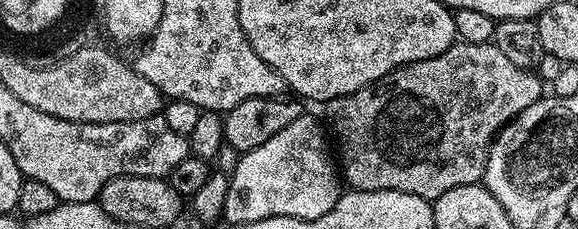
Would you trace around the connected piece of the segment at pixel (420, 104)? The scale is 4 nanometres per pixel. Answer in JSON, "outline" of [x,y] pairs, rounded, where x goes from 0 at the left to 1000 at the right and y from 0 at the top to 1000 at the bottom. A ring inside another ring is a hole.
{"outline":[[[789,183],[782,188],[773,218],[766,231],[760,231],[760,249],[739,249],[732,266],[718,266],[716,275],[704,279],[702,293],[692,293],[690,301],[683,301],[676,319],[670,319],[659,345],[651,345],[647,362],[642,371],[635,371],[628,389],[614,389],[614,406],[600,406],[593,424],[587,424],[585,432],[571,432],[566,463],[561,472],[562,502],[569,515],[569,555],[567,568],[573,576],[576,568],[576,590],[583,603],[583,659],[580,655],[581,690],[587,699],[587,747],[593,769],[595,795],[602,803],[609,830],[614,834],[696,834],[697,843],[711,843],[713,852],[723,852],[725,860],[732,860],[734,869],[740,869],[744,878],[758,869],[766,843],[773,843],[773,825],[787,825],[794,808],[808,808],[810,799],[832,799],[837,755],[839,755],[839,707],[843,703],[843,686],[846,681],[846,638],[853,629],[853,603],[860,594],[865,572],[877,550],[877,541],[886,528],[891,507],[898,493],[905,493],[908,476],[917,467],[919,459],[926,459],[931,441],[939,428],[939,397],[936,397],[936,380],[939,384],[939,349],[934,328],[924,319],[913,293],[900,293],[898,284],[891,284],[891,266],[882,266],[877,245],[870,231],[863,231],[863,214],[856,192],[851,188],[837,188],[836,197],[822,197],[820,188],[801,188]]]}

